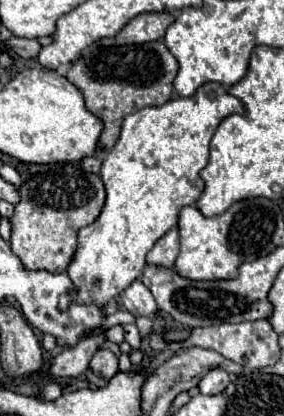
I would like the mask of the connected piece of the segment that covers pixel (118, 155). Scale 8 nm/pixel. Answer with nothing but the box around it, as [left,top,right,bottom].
[59,82,245,310]

